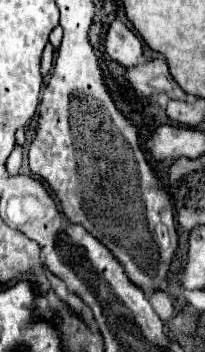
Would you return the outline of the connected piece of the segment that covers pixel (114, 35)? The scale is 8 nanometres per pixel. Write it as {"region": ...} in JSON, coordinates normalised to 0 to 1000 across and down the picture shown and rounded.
{"region":[[[556,57],[527,74],[527,91],[507,102],[507,136],[556,176],[624,193],[663,188],[702,159],[683,108],[634,80],[615,80],[585,57]]]}

